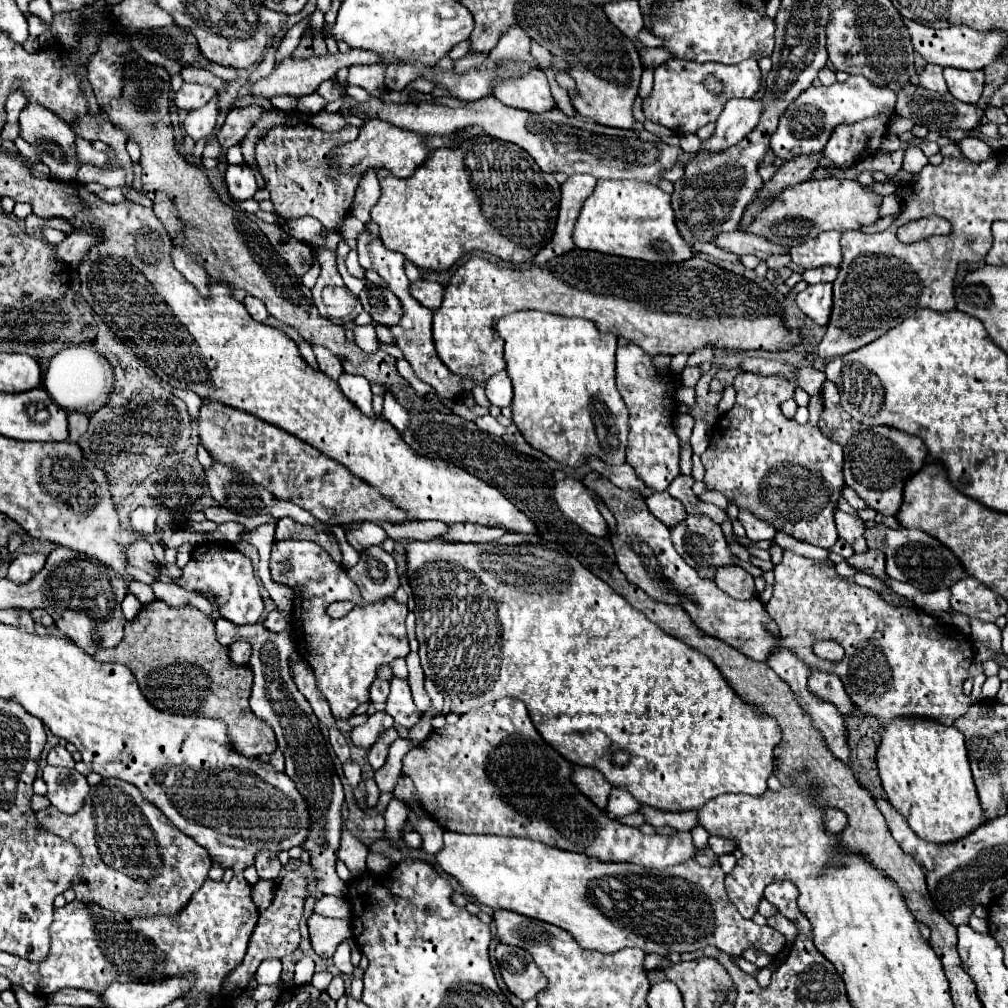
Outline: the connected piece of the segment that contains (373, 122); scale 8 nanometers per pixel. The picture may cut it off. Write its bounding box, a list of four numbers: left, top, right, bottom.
[330,119,430,177]

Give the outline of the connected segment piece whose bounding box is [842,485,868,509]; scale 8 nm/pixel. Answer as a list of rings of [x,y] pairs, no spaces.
[[[844,485],[844,489],[842,489],[842,497],[844,497],[854,509],[864,509],[864,507],[868,507],[868,505],[858,497],[858,493],[856,493],[852,487],[848,487],[848,485]]]

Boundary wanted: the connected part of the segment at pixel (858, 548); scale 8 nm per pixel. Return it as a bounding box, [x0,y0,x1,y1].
[836,509,868,553]

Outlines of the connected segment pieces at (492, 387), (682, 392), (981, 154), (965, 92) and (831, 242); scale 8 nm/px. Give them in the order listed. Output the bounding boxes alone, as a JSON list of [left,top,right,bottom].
[[486,371,512,407],[676,387,696,407],[937,136,994,163],[944,67,984,105],[790,231,842,269]]

